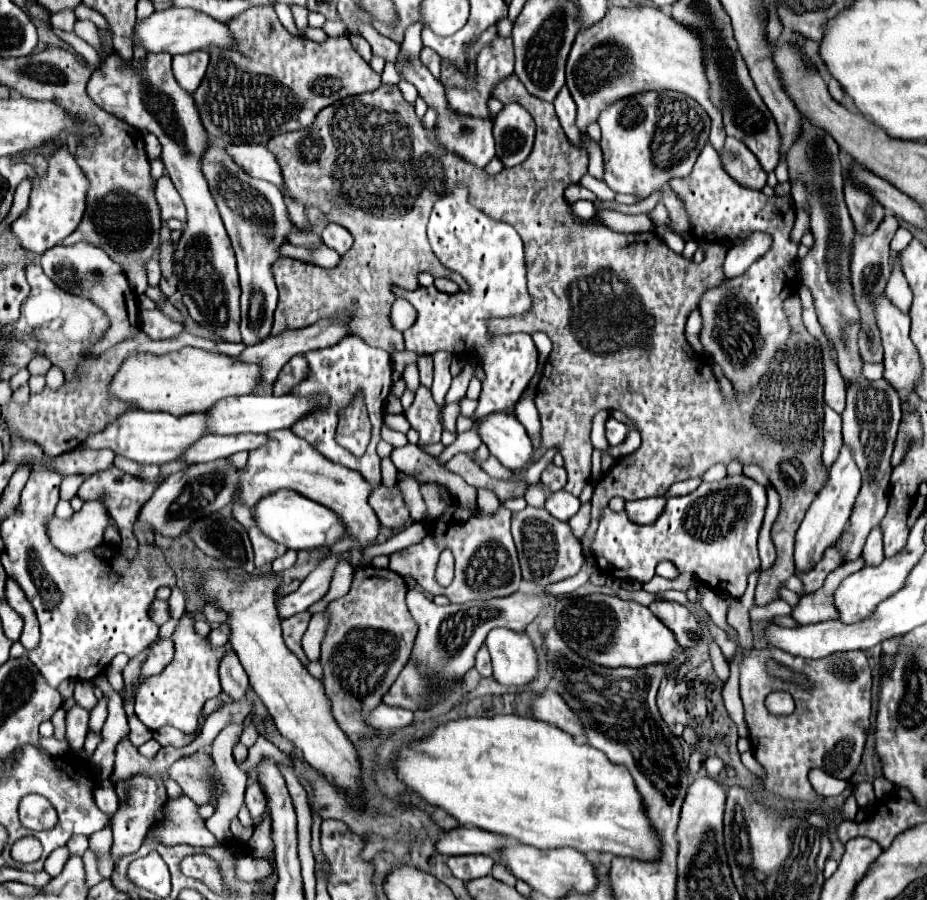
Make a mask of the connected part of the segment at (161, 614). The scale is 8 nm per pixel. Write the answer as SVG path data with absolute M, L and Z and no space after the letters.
M153 600L153 604L149 606L149 618L161 626L169 620L169 610L167 610L167 600Z

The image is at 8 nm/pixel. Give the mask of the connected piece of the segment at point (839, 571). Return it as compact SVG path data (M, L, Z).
M863 558L851 562L851 564L843 564L839 568L835 568L824 585L813 592L811 596L805 596L799 600L799 606L791 612L791 616L799 622L799 624L813 624L813 622L823 622L823 620L837 620L839 612L833 603L833 593L839 584L853 572L863 568Z

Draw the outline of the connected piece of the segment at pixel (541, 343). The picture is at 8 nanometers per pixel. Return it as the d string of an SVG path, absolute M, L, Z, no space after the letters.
M535 332L535 334L533 334L533 342L535 342L537 352L539 352L539 364L543 366L543 362L548 359L549 352L551 352L551 340L549 340L545 334Z

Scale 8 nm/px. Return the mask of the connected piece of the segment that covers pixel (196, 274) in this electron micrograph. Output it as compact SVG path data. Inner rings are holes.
M147 53L133 70L133 60L123 60L119 54L107 56L107 66L93 72L87 94L105 112L119 116L133 128L145 128L153 132L161 146L161 160L165 170L181 194L187 208L187 226L175 246L173 262L175 274L179 276L179 292L189 316L211 330L225 342L241 342L239 334L239 276L235 266L235 254L231 240L221 222L215 200L209 192L207 180L201 172L201 158L207 150L209 136L199 120L193 96L183 90L172 72L172 55L169 53ZM119 86L119 100L105 98L105 88Z

